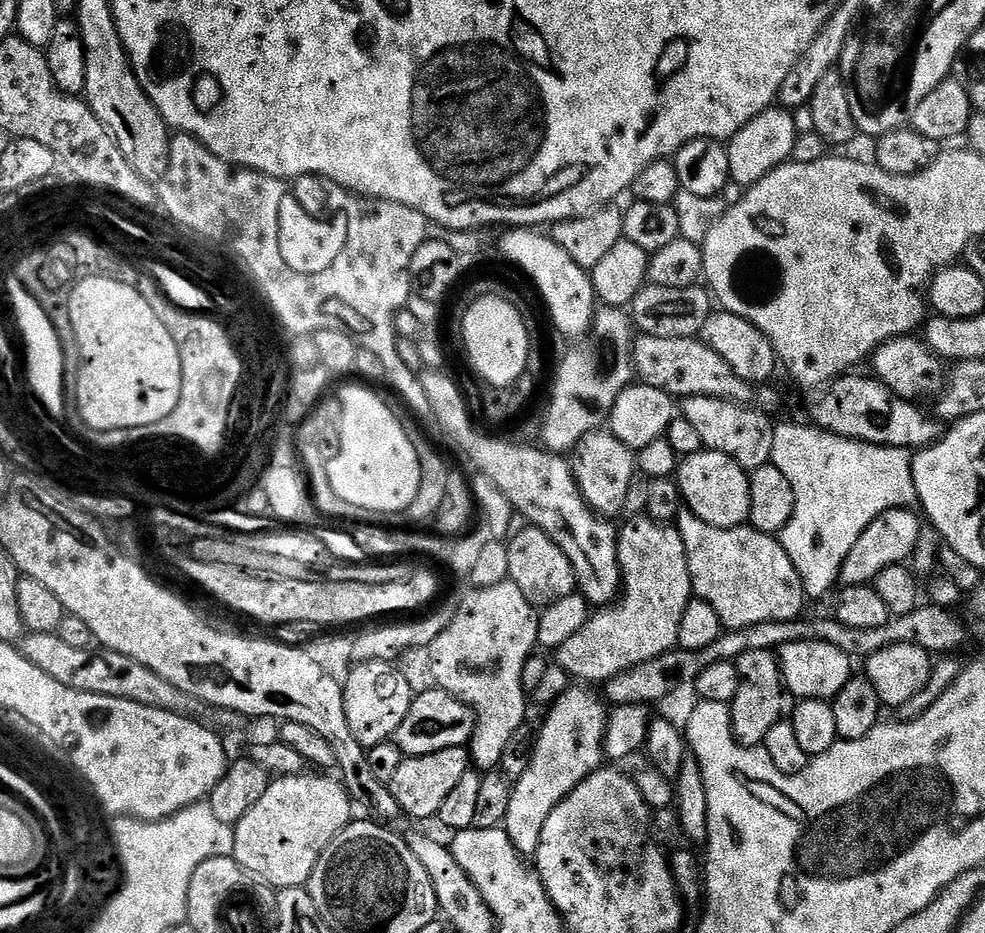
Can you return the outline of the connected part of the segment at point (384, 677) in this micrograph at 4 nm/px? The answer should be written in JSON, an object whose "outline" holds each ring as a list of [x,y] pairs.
{"outline":[[[365,662],[353,667],[353,672],[344,678],[344,709],[350,725],[350,732],[358,744],[371,748],[386,741],[404,720],[404,704],[402,702],[401,675],[392,672],[393,667],[386,662]]]}

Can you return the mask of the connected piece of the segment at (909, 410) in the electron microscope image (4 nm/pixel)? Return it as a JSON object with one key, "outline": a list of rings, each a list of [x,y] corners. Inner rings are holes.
{"outline":[[[875,379],[864,392],[852,392],[852,396],[840,396],[840,404],[832,400],[828,408],[824,408],[824,429],[828,434],[835,433],[847,440],[856,440],[868,445],[900,447],[916,449],[929,447],[936,443],[937,421],[929,417],[911,400],[906,400],[896,392],[892,392],[885,384]],[[844,404],[844,408],[840,408]],[[844,412],[844,416],[840,416]]]}

